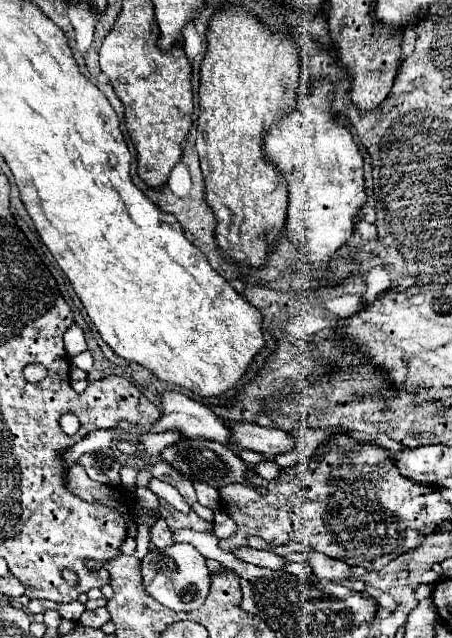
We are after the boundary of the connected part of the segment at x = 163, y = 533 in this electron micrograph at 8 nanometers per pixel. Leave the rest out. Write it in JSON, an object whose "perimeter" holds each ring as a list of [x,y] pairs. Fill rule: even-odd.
{"perimeter":[[[159,518],[159,520],[151,526],[149,536],[151,536],[151,542],[153,542],[157,548],[167,548],[167,546],[173,544],[173,540],[171,540],[171,530],[169,530],[169,526],[165,524],[163,518]]]}

